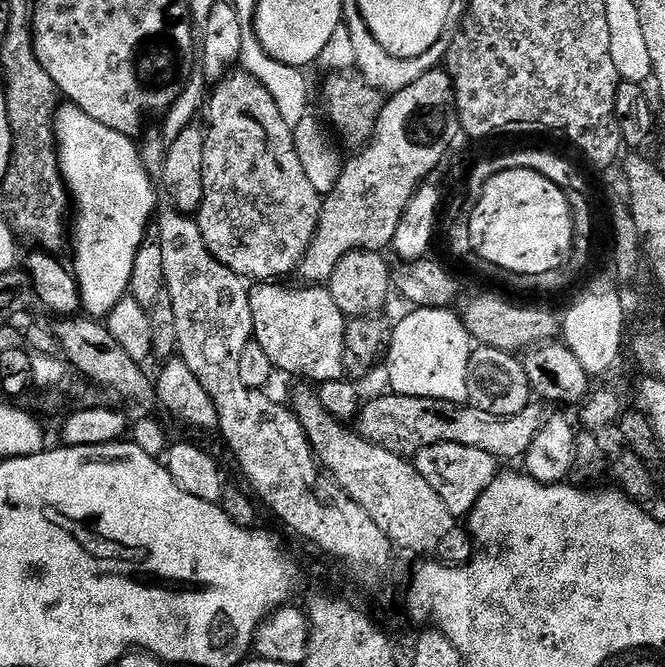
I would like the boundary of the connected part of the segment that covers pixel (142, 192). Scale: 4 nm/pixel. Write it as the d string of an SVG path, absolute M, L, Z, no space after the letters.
M77 104L59 105L56 139L64 187L70 193L74 216L76 212L70 244L76 247L74 275L80 287L80 303L87 315L107 318L118 302L129 295L134 258L138 258L138 250L144 245L144 227L152 211L153 216L157 211L158 188L152 185L153 177L144 167L133 137L118 134L118 130L110 130L102 122L94 122Z

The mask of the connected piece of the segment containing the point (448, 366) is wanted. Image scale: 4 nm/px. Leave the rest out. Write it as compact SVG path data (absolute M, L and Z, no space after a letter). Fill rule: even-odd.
M416 308L393 327L384 360L395 395L424 397L465 404L469 394L469 358L474 341L464 322L451 309Z

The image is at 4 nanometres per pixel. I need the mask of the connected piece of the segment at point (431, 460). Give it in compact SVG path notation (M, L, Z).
M435 444L416 453L414 463L418 474L430 482L430 487L446 502L446 510L457 518L467 517L473 506L482 498L486 486L494 482L498 474L498 462L486 450L474 450L474 446Z

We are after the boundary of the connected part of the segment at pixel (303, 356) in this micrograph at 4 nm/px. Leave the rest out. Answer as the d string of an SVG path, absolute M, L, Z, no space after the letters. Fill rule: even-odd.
M260 282L249 291L254 343L266 350L273 369L305 376L317 385L343 380L346 318L324 286L287 288L284 282Z

